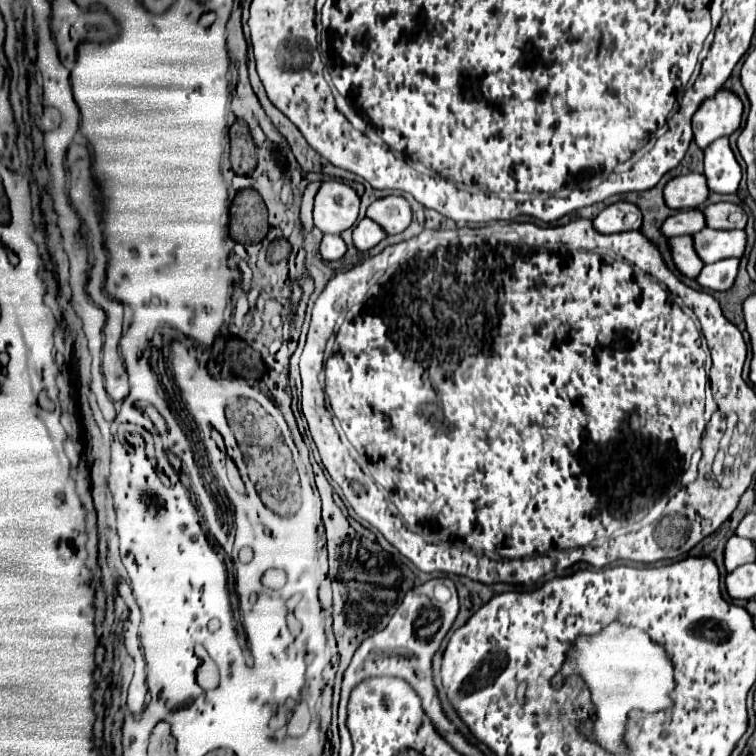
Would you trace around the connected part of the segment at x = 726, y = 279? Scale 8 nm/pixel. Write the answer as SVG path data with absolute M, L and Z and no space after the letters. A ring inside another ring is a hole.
M725 259L725 261L705 265L697 277L697 283L711 291L727 291L735 283L739 263L741 263L739 259Z

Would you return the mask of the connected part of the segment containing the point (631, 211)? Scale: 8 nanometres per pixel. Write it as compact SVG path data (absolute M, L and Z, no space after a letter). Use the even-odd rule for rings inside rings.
M619 201L609 207L605 207L595 219L593 227L599 233L621 233L621 231L633 231L641 227L641 211L635 203Z

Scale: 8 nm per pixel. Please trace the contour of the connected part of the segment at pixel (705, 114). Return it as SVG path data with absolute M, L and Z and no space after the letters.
M719 89L713 97L705 99L693 115L693 135L697 145L705 149L711 141L731 135L741 125L741 117L741 99L729 89Z

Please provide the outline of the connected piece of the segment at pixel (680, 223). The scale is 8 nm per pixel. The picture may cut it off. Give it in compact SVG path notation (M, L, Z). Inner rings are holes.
M687 209L687 211L679 211L677 215L671 215L663 223L663 233L667 237L693 235L693 233L701 231L705 225L707 223L705 223L705 215L701 209Z

